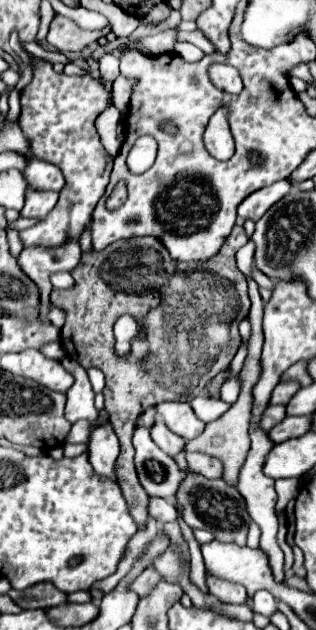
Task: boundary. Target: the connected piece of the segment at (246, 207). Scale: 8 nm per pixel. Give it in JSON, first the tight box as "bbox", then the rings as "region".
{"bbox":[238,180,294,222],"region":[[[278,180],[268,188],[260,188],[252,192],[252,196],[248,196],[248,200],[242,200],[242,204],[238,206],[238,216],[256,222],[272,204],[284,198],[292,190],[292,186],[294,184],[290,180]]]}

